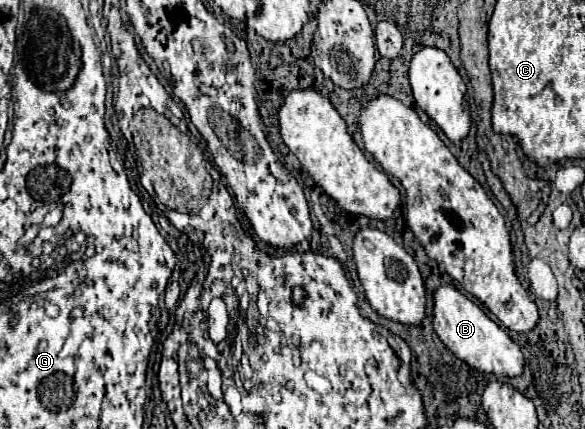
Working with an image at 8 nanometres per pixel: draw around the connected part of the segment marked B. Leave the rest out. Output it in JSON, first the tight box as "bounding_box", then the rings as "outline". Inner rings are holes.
{"bounding_box":[434,283,524,377],"outline":[[[444,283],[434,289],[434,331],[440,337],[440,341],[446,345],[448,351],[452,351],[458,359],[468,363],[470,367],[482,371],[482,373],[494,373],[494,375],[508,375],[516,377],[522,373],[524,357],[520,347],[508,337],[504,329],[500,329],[474,301],[470,301],[466,295],[462,295],[452,283]]]}

